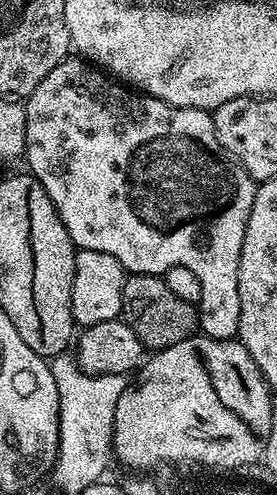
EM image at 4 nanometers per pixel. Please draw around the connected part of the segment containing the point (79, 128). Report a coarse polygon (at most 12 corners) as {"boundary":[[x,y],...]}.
{"boundary":[[64,58],[27,169],[73,244],[240,332],[257,183],[211,113]]}

